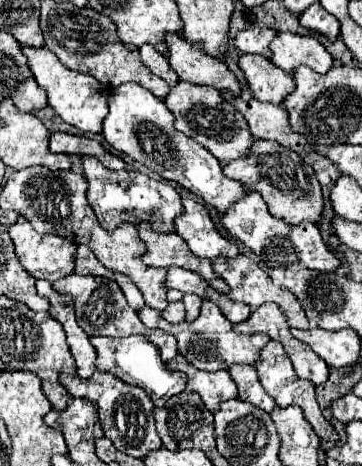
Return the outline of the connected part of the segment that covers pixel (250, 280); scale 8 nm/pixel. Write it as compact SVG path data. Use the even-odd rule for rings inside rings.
M238 255L236 259L214 259L214 261L212 261L212 267L214 267L214 271L230 285L230 289L232 289L232 291L228 293L230 299L240 301L240 303L246 303L246 305L250 305L250 307L260 307L262 303L274 301L274 303L278 303L278 305L284 309L290 327L310 329L308 317L306 317L302 305L298 303L298 299L296 299L288 289L276 285L276 283L270 279L270 275L268 275L264 269L260 269L258 263L254 263L250 257Z

